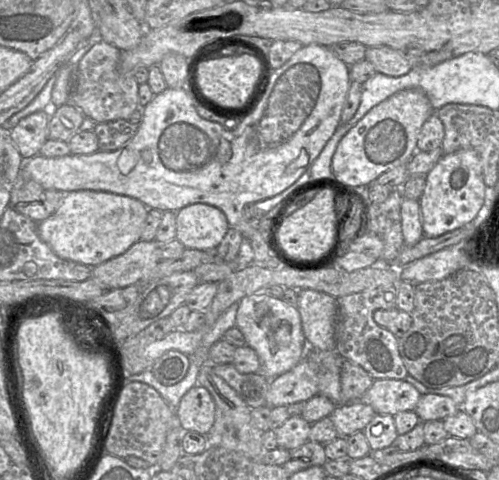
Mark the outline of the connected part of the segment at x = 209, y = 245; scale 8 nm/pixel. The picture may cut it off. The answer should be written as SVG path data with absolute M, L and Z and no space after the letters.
M197 203L176 212L176 227L176 239L186 249L214 252L229 224L220 209Z

